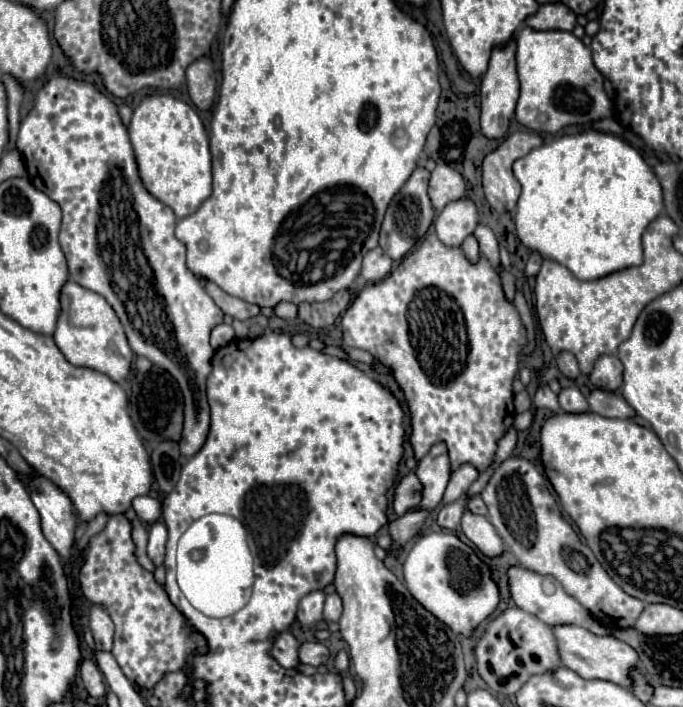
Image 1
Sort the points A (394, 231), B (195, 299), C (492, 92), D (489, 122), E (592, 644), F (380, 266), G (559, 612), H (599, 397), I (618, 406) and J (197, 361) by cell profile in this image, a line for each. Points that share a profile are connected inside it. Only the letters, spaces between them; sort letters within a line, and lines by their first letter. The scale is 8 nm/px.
A
B J
C D
E
F
G
H I

